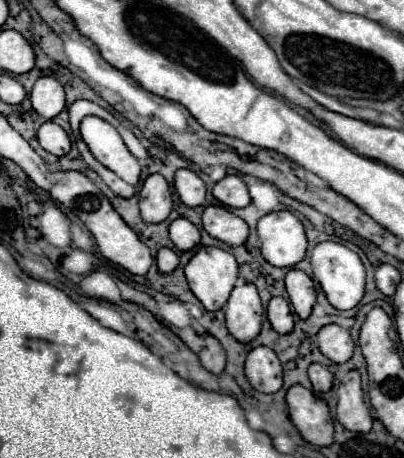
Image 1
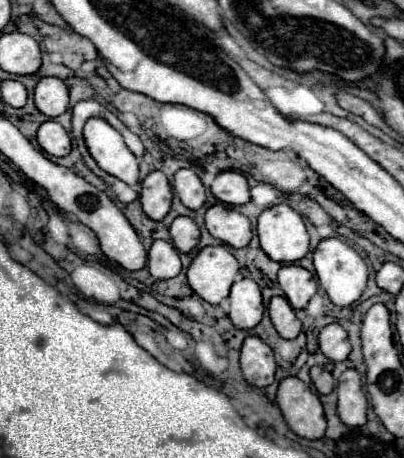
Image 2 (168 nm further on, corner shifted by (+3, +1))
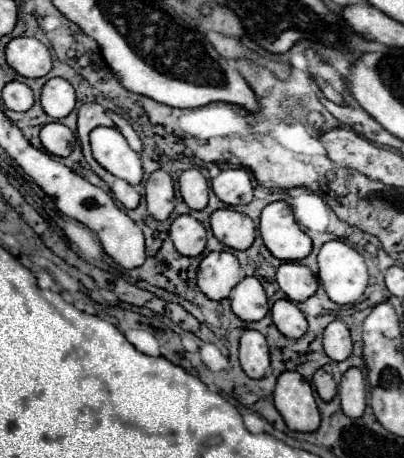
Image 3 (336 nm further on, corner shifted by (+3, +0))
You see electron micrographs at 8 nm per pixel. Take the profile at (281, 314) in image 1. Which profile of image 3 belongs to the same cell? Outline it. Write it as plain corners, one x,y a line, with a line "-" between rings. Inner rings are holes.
289,299
275,301
271,307
271,317
275,327
289,339
299,339
307,331
307,319
305,315
297,309
297,305

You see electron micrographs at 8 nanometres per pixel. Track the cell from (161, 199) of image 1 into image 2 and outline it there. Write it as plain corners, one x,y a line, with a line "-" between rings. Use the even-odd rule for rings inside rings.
161,170
151,172
143,180
143,190
139,196
143,204
143,212
151,220
163,220
165,214
171,210
171,200
173,200
173,190
167,182
167,176

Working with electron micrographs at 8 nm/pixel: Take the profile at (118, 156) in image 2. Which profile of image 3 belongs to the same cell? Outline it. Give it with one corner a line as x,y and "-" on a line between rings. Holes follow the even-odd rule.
95,127
91,131
91,149
95,161
111,175
139,185
143,177
139,155
125,143
125,137
115,127

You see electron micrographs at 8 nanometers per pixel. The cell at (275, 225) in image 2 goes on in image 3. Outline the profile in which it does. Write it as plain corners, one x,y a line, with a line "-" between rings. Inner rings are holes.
285,201
269,203
259,221
265,247
281,261
301,261
311,253
309,235
297,225
291,207

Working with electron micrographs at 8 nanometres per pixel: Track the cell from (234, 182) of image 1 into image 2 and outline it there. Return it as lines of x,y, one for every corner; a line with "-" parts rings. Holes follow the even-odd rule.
233,170
219,172
211,184
211,192
217,200
221,200
223,204
229,204
229,206
247,204
251,200
245,174
233,172

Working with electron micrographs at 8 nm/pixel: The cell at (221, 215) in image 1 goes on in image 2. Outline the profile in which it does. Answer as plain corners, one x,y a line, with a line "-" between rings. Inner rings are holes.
215,204
207,210
205,226
213,238
229,244
231,248
245,248
251,240
249,220
225,204

